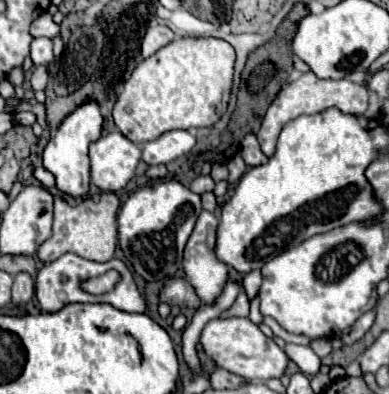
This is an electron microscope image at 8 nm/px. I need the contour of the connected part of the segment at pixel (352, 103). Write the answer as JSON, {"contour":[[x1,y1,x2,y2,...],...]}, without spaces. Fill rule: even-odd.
{"contour":[[306,72,302,74,296,82,290,82,288,86,284,86,276,100,270,104,268,112,264,114,262,118,262,126,260,126,260,132,258,132,258,142,260,142,260,148,264,152,264,156,274,156,274,150,276,150,276,140,282,132,282,128,302,116,302,114,316,114,316,112,324,112,328,108,338,108,340,112,344,114,352,114,352,116,358,116,362,118,368,110,368,92,366,92,366,86,362,84,356,84,352,80,320,80,316,78,312,72]]}

